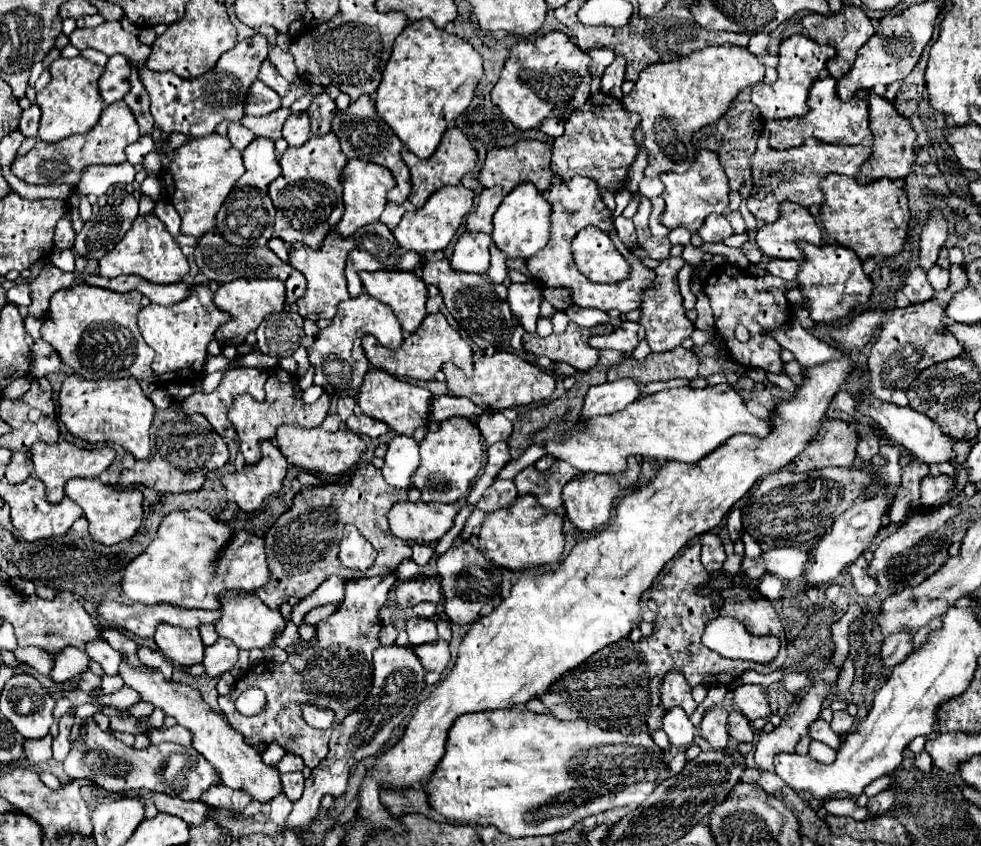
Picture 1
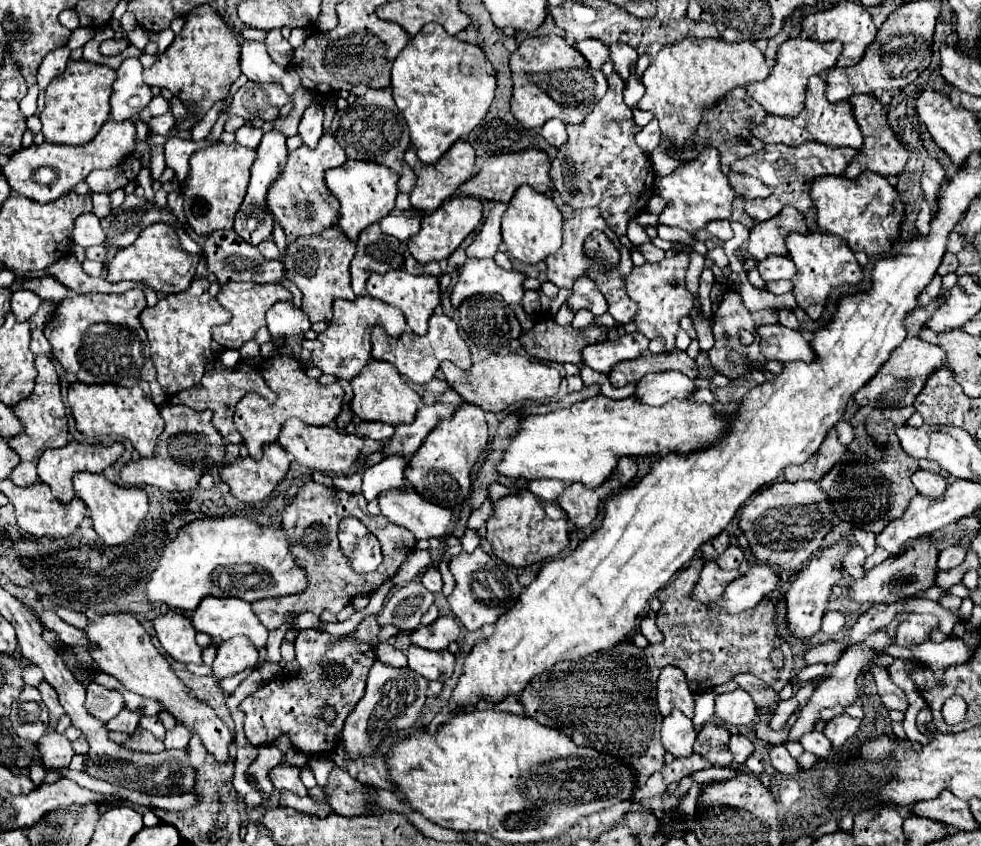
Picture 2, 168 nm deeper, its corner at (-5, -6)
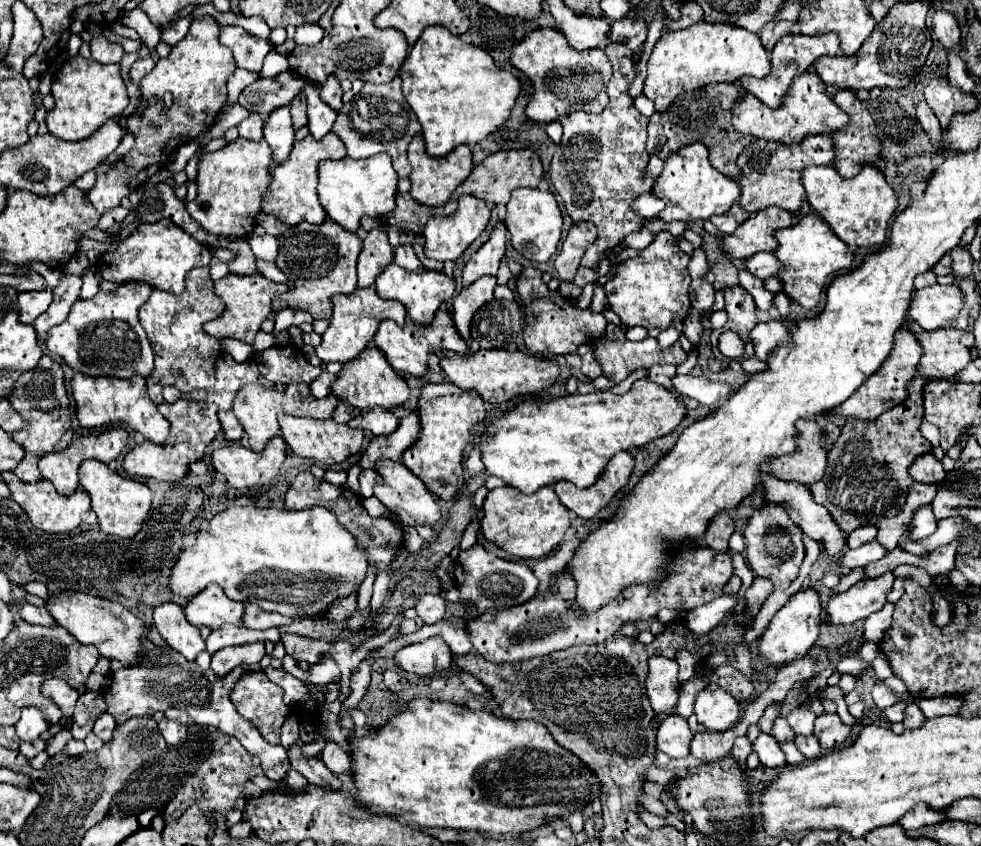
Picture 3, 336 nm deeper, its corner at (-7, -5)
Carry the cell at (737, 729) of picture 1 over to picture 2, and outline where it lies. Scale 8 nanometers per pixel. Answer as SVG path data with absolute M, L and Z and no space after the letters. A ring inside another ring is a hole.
M734 733L732 739L730 739L730 751L732 751L732 755L734 755L734 761L736 761L738 765L744 765L744 761L752 755L754 745L752 745L752 741L750 741L748 737L744 737L744 735L740 735L740 733Z

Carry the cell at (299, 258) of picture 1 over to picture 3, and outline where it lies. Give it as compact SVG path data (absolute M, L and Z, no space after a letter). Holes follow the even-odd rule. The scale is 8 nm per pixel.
M326 220L320 226L308 224L308 222L300 222L296 226L290 228L282 228L282 234L278 236L278 258L276 258L276 266L294 282L294 290L278 296L272 304L274 310L280 310L282 306L292 306L298 310L308 310L314 318L320 320L330 320L332 316L332 296L336 292L340 294L352 294L356 290L356 258L362 250L362 240L354 234L344 230L342 226L336 226L336 222Z

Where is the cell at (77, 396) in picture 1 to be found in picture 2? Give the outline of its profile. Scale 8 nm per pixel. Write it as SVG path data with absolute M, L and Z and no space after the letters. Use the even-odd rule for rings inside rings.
M76 381L68 387L68 405L80 433L88 437L126 437L142 457L150 457L154 453L156 439L164 431L160 407L154 405L146 383L138 383L128 389L118 385L86 385Z

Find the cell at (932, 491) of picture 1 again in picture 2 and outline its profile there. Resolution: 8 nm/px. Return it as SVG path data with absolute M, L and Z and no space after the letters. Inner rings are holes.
M918 469L918 471L912 475L912 483L914 483L914 487L916 487L922 495L926 495L926 497L942 495L942 491L946 489L946 479L944 479L940 473L924 471L924 469Z

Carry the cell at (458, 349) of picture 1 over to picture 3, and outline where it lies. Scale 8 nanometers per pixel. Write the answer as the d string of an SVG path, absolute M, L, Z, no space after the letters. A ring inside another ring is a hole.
M438 310L434 320L428 326L420 326L416 322L406 322L404 326L398 326L392 320L384 320L374 336L374 344L384 352L390 366L400 374L412 374L412 376L426 376L428 374L428 358L434 354L434 350L450 350L456 354L466 354L468 346L464 338L458 334L452 316L446 310Z

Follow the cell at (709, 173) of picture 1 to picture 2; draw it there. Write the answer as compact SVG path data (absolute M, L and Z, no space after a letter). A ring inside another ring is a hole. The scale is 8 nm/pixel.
M706 147L684 167L678 167L670 175L656 179L656 189L666 201L666 209L660 213L660 225L680 227L688 233L704 229L712 219L728 219L732 215L732 201L736 197L728 177L720 171L720 157L714 147Z

